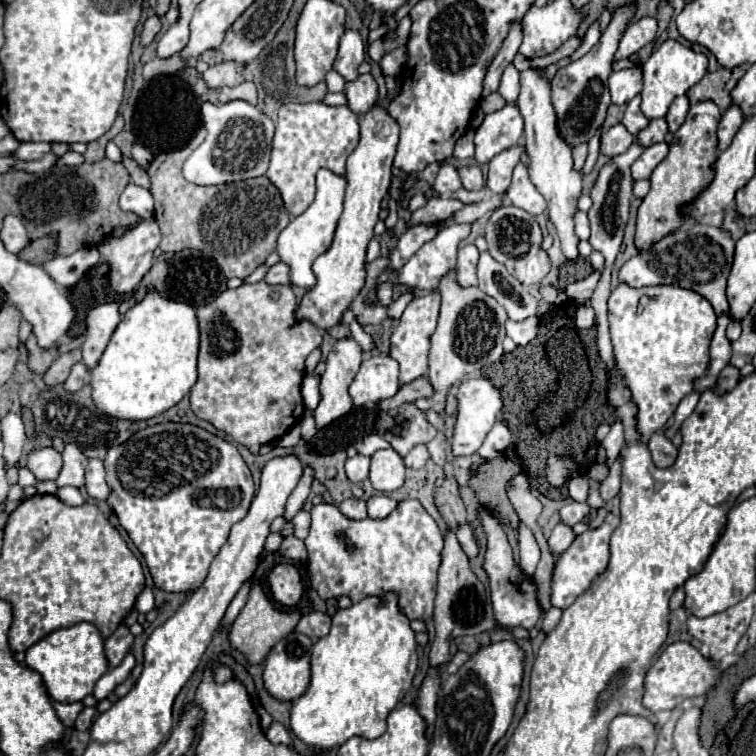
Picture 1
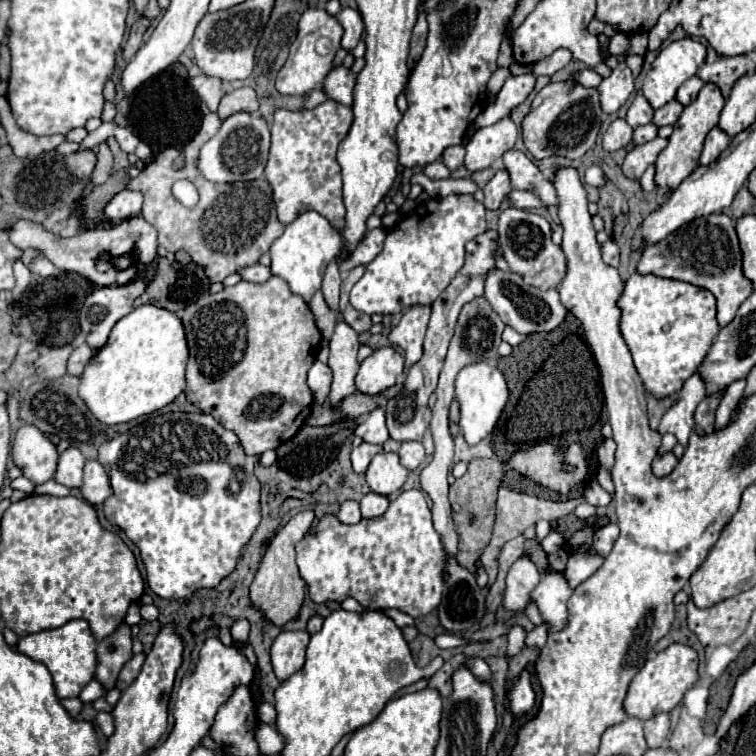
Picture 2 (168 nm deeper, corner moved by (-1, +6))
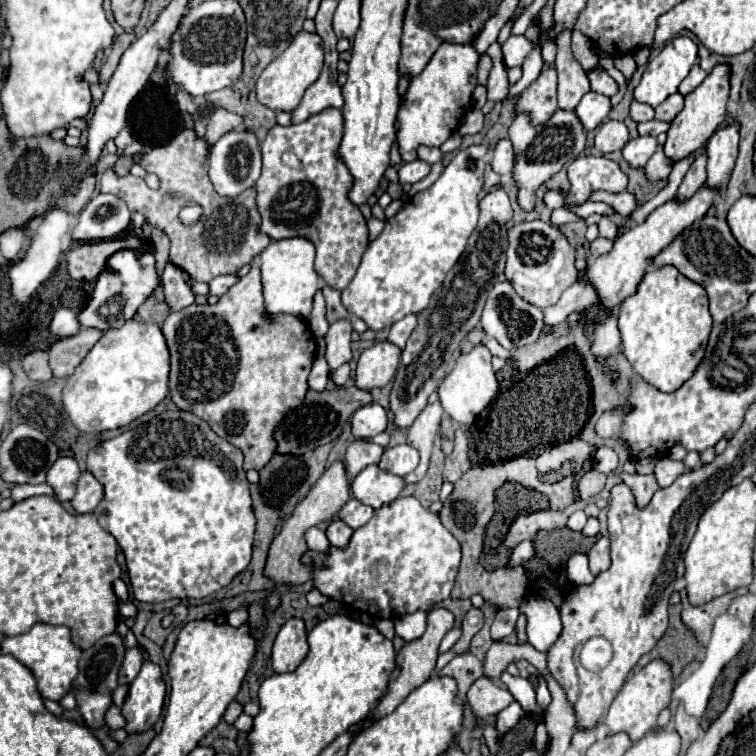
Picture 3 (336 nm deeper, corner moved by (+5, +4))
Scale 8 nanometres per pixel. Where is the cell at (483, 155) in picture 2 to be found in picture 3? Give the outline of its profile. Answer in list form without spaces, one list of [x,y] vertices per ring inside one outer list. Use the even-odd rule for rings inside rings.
[[[483,144],[469,146],[467,150],[457,152],[443,170],[443,174],[439,176],[439,180],[431,188],[411,196],[409,202],[405,202],[405,206],[393,218],[385,220],[383,232],[367,246],[355,278],[341,292],[343,306],[349,310],[349,314],[361,318],[367,324],[367,328],[381,330],[401,320],[407,314],[419,314],[421,310],[427,308],[433,292],[443,284],[445,274],[455,266],[455,262],[459,260],[459,256],[467,246],[467,238],[477,226],[479,218],[477,196],[483,188],[483,170],[485,170],[485,160],[481,158],[485,156],[485,152],[487,146]]]

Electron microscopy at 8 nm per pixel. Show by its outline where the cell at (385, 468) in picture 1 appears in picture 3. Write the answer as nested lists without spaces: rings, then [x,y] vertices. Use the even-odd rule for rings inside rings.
[[[367,466],[357,474],[351,484],[353,496],[371,508],[381,508],[399,498],[403,490],[403,478],[379,470],[377,466]]]

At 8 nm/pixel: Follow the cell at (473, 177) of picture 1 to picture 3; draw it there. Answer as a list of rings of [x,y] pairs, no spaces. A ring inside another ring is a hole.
[[[429,146],[417,148],[417,156],[419,156],[419,160],[423,160],[427,164],[435,164],[435,162],[439,162],[443,158],[443,154],[441,154],[439,148],[429,148]]]

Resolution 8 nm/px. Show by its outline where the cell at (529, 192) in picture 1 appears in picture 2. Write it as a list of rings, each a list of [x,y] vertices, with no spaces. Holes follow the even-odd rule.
[[[509,150],[503,156],[503,166],[507,168],[511,176],[511,186],[515,190],[527,190],[535,194],[537,198],[541,198],[545,206],[557,204],[557,194],[553,184],[541,174],[541,170],[533,164],[533,160],[527,154],[519,150]]]

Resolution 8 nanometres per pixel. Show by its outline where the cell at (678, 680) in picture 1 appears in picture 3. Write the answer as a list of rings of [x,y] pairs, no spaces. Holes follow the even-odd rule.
[[[653,660],[639,672],[635,672],[617,692],[613,704],[609,706],[603,724],[609,728],[609,734],[625,732],[633,742],[643,738],[657,722],[657,716],[663,708],[669,706],[671,700],[671,690],[673,690],[673,674],[671,668],[663,660]]]

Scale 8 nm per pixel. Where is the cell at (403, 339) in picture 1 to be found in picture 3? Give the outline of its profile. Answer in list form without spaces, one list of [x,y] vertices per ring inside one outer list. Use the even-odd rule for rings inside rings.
[[[409,314],[409,316],[401,318],[399,322],[395,322],[395,324],[391,326],[387,340],[393,342],[393,344],[399,346],[399,348],[405,348],[405,342],[407,342],[407,338],[411,336],[411,332],[413,332],[415,326],[417,326],[417,316],[415,316],[415,314]]]

